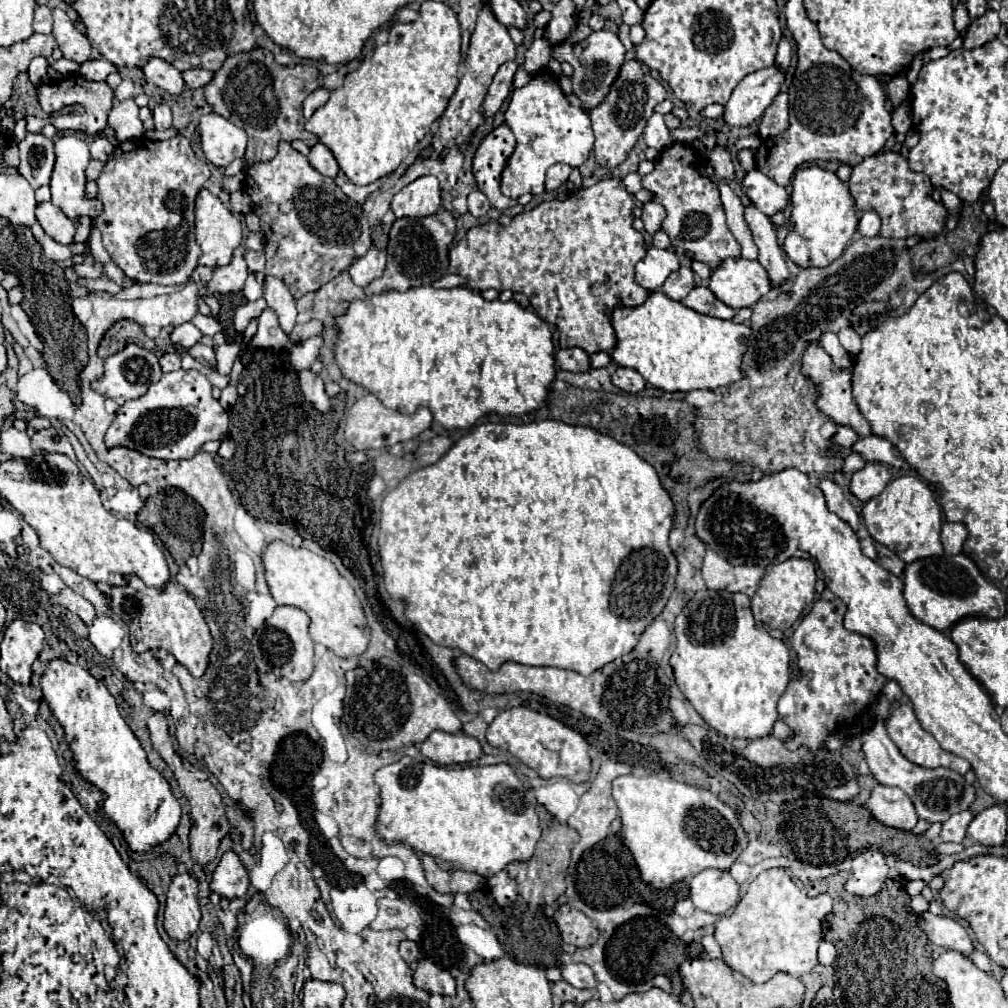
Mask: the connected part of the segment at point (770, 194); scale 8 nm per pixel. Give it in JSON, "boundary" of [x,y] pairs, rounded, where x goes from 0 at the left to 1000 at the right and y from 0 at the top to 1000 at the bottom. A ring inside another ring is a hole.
{"boundary":[[[751,167],[741,171],[737,177],[737,188],[743,194],[743,198],[759,212],[767,214],[771,210],[777,210],[783,202],[783,192],[779,187],[771,185],[765,177],[761,177]]]}

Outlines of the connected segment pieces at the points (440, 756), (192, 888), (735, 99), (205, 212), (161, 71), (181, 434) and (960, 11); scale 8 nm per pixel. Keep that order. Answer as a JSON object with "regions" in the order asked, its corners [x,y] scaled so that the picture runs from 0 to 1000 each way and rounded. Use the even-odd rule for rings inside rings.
{"regions":[[[[430,726],[418,740],[418,748],[428,752],[432,758],[447,760],[473,754],[477,746],[477,738],[463,728],[445,728],[445,726]]],[[[174,867],[164,897],[162,919],[166,927],[174,933],[186,933],[195,925],[199,913],[197,895],[195,895],[195,873],[188,867]]],[[[773,63],[739,75],[719,103],[717,119],[723,125],[743,125],[757,115],[779,81],[779,69]]],[[[199,188],[195,192],[195,202],[193,202],[193,234],[195,234],[195,242],[199,244],[199,256],[197,262],[207,264],[207,266],[217,266],[217,264],[225,264],[231,256],[233,246],[239,244],[239,236],[241,236],[241,228],[239,228],[239,220],[237,216],[227,210],[221,200],[211,194],[207,188]]],[[[150,58],[150,60],[144,63],[142,73],[144,73],[146,81],[152,81],[154,85],[162,87],[162,89],[168,91],[168,93],[178,93],[178,91],[182,91],[182,87],[184,87],[184,83],[182,83],[182,73],[180,73],[174,65],[166,63],[164,60]]],[[[176,367],[162,371],[142,393],[118,405],[104,431],[104,440],[106,444],[124,442],[158,456],[188,456],[203,438],[223,435],[225,427],[227,411],[209,393],[209,379],[195,367]]],[[[951,4],[945,12],[945,18],[947,18],[947,30],[949,32],[957,32],[957,28],[963,24],[963,18],[959,16],[959,10],[955,4]]]]}

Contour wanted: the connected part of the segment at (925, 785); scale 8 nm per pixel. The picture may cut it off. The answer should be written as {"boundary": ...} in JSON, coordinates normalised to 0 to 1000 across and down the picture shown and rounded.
{"boundary":[[[870,714],[862,724],[854,728],[854,746],[858,748],[858,756],[862,758],[862,766],[868,770],[868,774],[876,780],[890,780],[894,782],[908,798],[908,804],[912,812],[920,815],[938,815],[943,808],[959,804],[963,796],[967,794],[967,782],[957,776],[955,770],[941,762],[914,762],[906,756],[902,756],[890,740],[884,736],[884,732],[878,726],[876,714]]]}

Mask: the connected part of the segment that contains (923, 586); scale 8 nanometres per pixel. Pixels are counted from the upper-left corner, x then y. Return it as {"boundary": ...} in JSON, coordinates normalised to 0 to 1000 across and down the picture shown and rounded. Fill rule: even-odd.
{"boundary":[[[957,550],[949,552],[924,552],[904,558],[896,569],[896,591],[904,609],[916,619],[938,627],[947,619],[947,615],[955,615],[955,611],[975,611],[981,615],[991,615],[997,611],[997,593],[989,581],[973,569],[963,554]]]}

